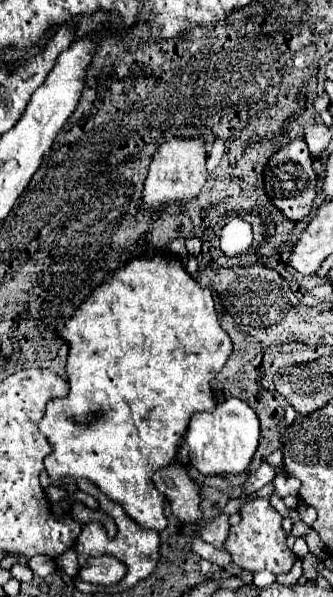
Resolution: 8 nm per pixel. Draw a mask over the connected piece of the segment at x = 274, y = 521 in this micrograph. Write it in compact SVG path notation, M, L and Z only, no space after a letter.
M255 498L251 502L247 502L241 510L241 522L237 526L231 526L229 530L229 538L227 538L227 552L231 554L233 562L247 570L247 572L261 572L261 570L269 570L275 576L289 572L293 562L297 560L297 556L287 548L285 544L285 532L281 528L281 514L271 506L269 500L265 498Z

